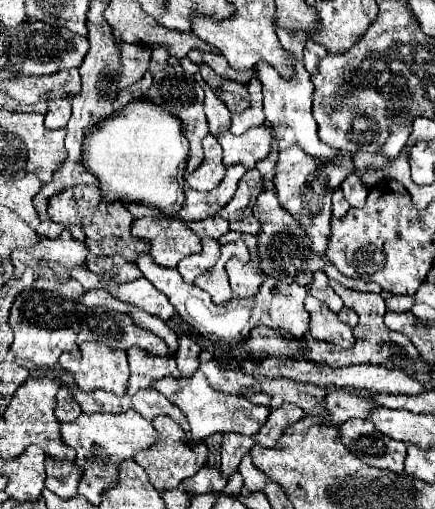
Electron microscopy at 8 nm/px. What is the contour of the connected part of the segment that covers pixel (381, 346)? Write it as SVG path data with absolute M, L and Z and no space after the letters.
M331 281L333 291L343 299L345 307L353 307L353 311L359 315L359 325L353 329L355 335L355 345L351 349L343 349L331 343L319 343L319 341L309 341L309 359L317 361L317 363L325 363L329 367L347 367L347 365L359 365L359 363L371 363L371 365L381 365L387 363L391 357L399 355L403 359L419 359L419 353L415 349L415 345L401 333L395 333L391 329L387 329L387 325L379 319L385 315L387 305L385 299L377 293L359 293L353 289L347 289L343 285L339 285L337 281Z

